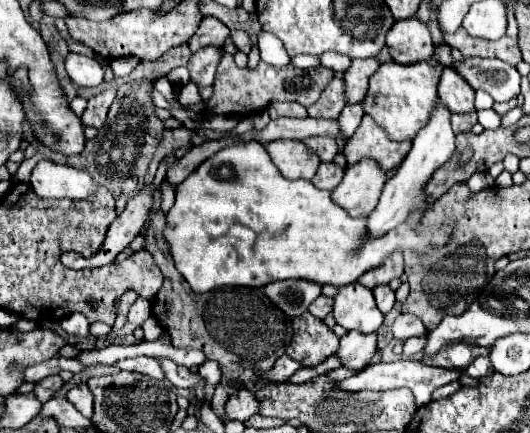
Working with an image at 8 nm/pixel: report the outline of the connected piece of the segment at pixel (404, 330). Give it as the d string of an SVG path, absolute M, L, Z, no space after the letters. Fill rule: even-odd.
M400 315L400 317L396 317L396 321L392 325L392 333L398 341L406 341L410 337L424 337L426 329L418 317Z

